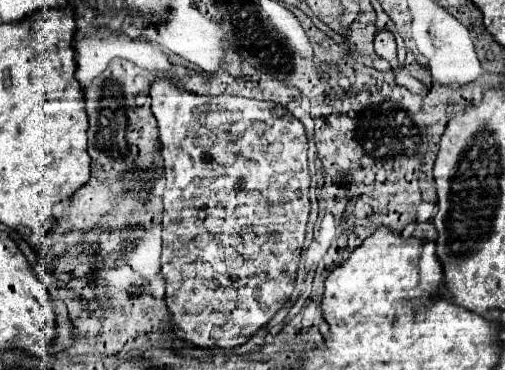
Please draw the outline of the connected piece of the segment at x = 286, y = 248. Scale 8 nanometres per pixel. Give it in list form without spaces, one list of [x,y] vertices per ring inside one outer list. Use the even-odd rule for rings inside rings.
[[[158,80],[150,88],[152,112],[158,120],[162,156],[164,156],[164,178],[168,194],[164,200],[164,220],[162,220],[162,276],[166,280],[166,306],[172,316],[172,324],[184,334],[184,346],[192,348],[224,348],[232,350],[248,342],[262,326],[266,326],[274,314],[292,298],[296,272],[300,264],[300,254],[304,250],[306,222],[310,214],[310,170],[308,170],[308,138],[302,122],[276,102],[260,102],[242,96],[198,96],[178,90],[172,82]]]

